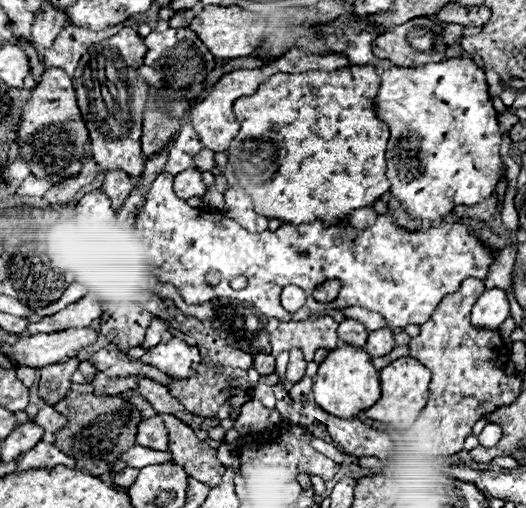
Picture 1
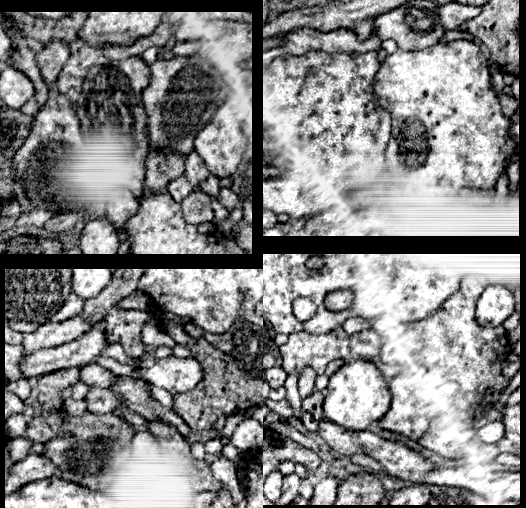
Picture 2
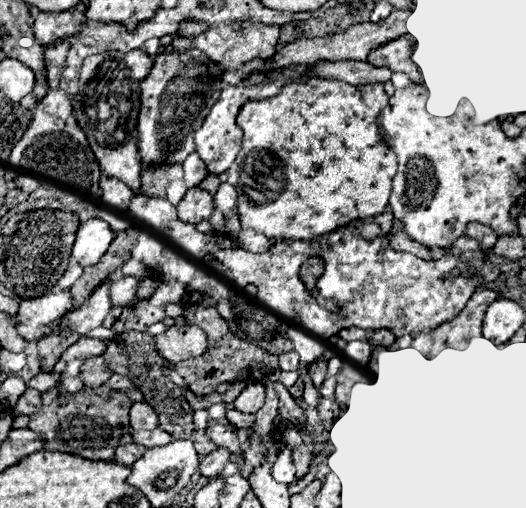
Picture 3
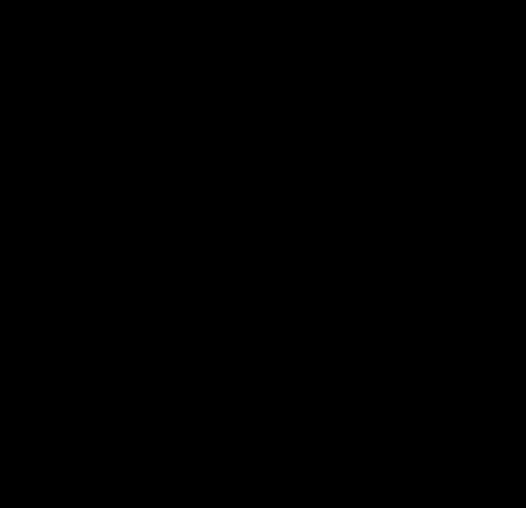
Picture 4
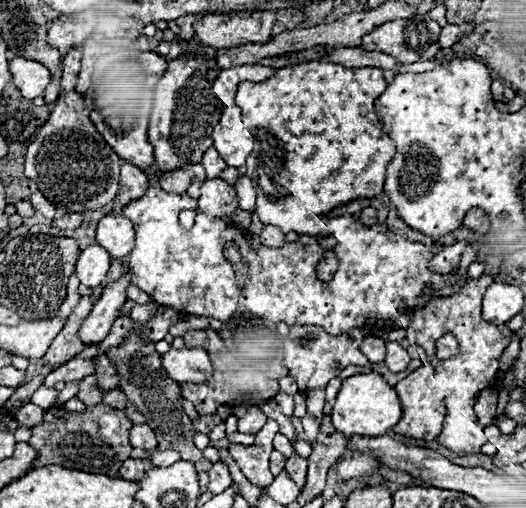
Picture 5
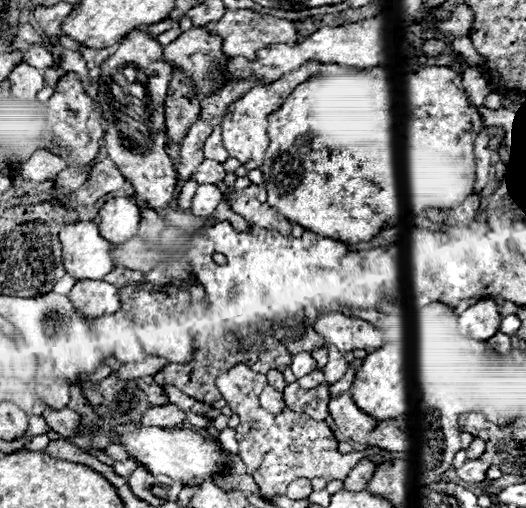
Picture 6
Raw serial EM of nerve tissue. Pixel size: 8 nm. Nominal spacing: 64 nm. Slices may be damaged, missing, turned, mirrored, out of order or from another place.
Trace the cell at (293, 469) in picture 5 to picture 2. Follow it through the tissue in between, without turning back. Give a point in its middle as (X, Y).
(290, 492)

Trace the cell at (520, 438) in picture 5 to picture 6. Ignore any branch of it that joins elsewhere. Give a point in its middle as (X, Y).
(518, 449)

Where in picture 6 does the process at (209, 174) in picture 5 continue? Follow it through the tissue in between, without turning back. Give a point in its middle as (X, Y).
(214, 150)

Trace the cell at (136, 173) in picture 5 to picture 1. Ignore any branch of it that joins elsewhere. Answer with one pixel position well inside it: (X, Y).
(117, 186)

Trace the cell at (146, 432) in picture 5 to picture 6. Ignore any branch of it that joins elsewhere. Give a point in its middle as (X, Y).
(168, 416)

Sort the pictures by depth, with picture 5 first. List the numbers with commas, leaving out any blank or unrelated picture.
5, 3, 2, 1, 6

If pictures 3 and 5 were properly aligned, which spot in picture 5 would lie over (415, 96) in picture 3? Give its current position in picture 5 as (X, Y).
(412, 80)

